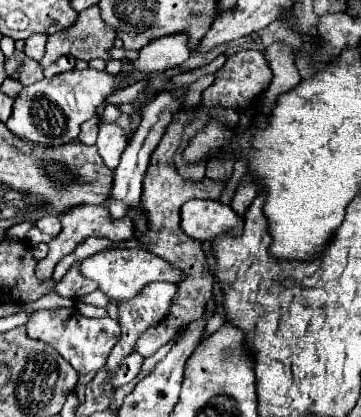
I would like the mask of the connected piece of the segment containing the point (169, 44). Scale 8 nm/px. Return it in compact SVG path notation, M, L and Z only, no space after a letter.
M170 35L152 41L140 51L140 57L134 61L134 67L140 71L166 71L182 65L190 57L188 37Z

